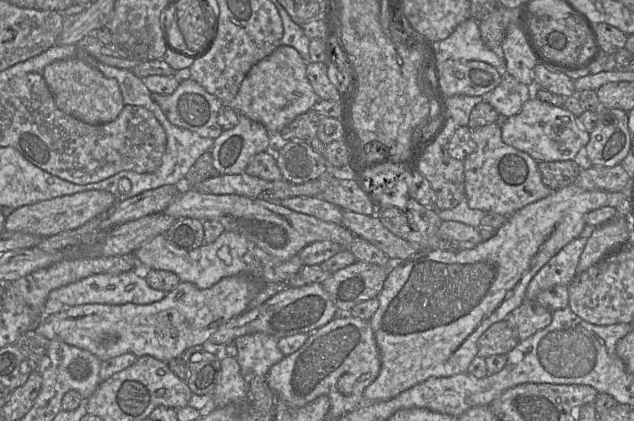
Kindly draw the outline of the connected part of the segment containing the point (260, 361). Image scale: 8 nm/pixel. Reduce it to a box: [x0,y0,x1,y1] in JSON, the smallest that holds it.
[235,333,285,384]

